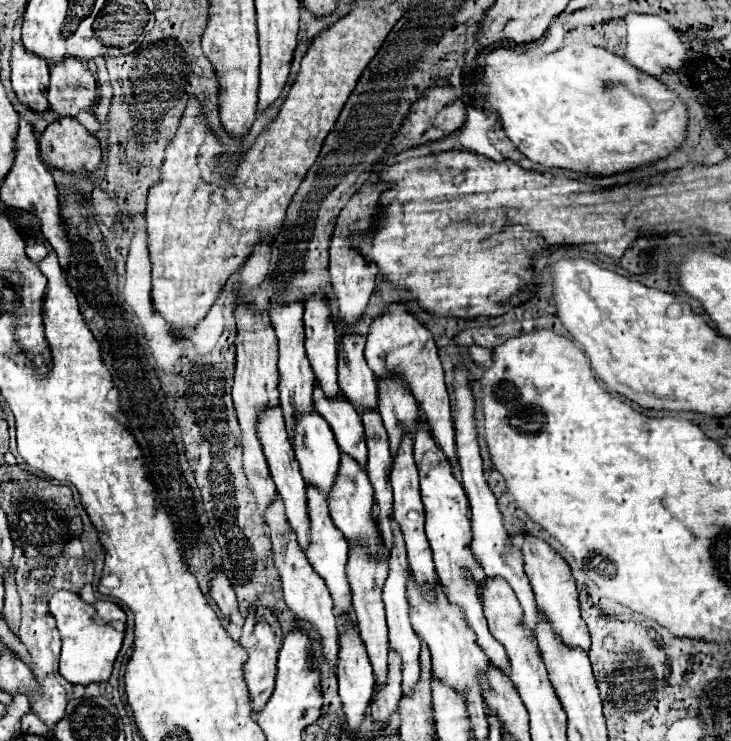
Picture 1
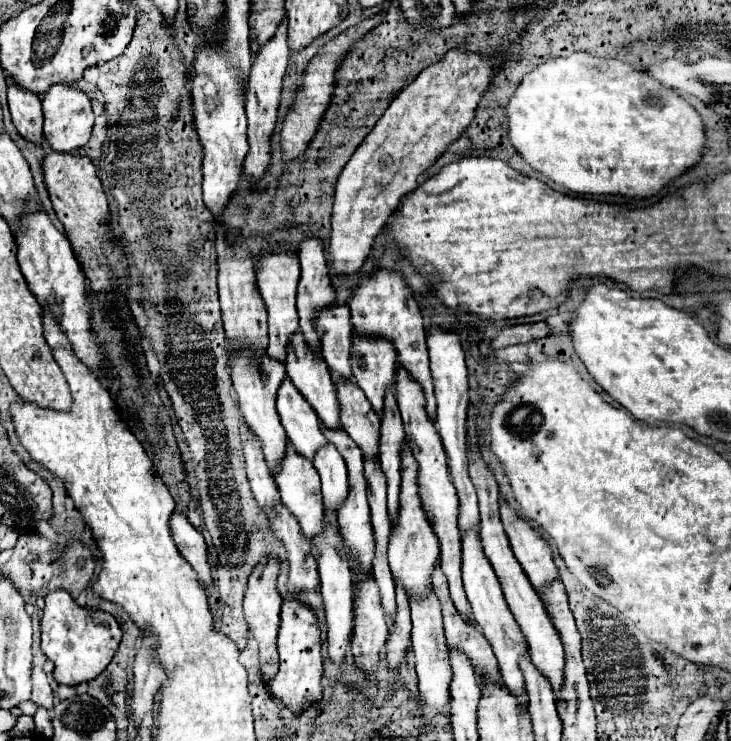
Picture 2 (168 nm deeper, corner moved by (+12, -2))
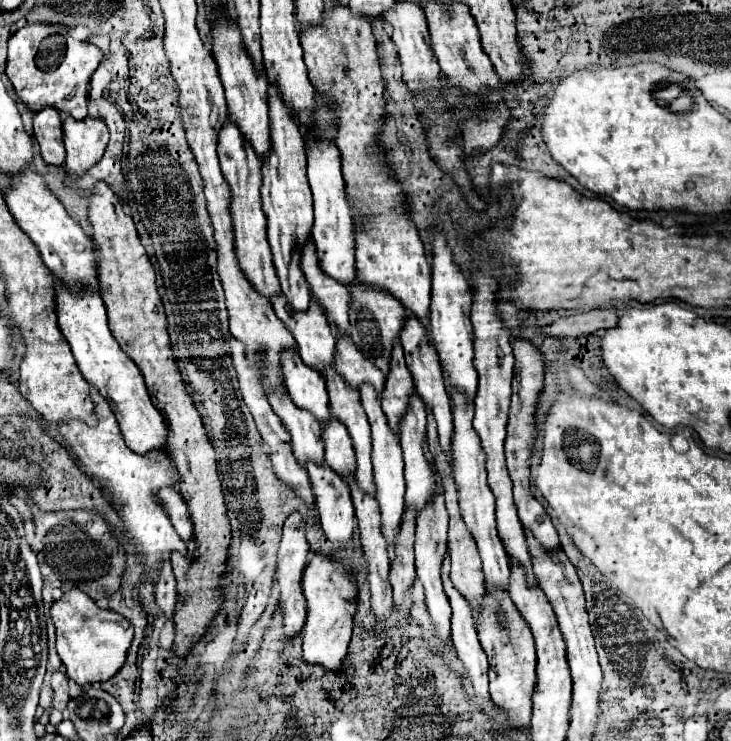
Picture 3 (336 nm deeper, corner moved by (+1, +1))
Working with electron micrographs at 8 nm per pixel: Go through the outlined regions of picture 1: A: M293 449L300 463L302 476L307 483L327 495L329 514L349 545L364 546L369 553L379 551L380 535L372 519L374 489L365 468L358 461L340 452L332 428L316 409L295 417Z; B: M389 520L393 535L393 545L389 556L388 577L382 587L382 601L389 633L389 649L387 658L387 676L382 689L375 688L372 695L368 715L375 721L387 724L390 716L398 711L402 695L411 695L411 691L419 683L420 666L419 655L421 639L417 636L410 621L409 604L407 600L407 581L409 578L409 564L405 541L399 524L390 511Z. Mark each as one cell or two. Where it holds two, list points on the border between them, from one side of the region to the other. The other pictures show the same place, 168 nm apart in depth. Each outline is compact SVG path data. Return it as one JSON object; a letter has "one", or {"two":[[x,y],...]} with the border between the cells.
{"A":{"two":[[341,453],[333,483],[326,494]]},"B":{"two":[[389,647],[400,657],[402,664],[400,686],[403,693]]}}

